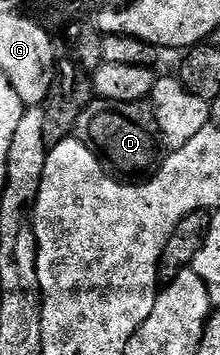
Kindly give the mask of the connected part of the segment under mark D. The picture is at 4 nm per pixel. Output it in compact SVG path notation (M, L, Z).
M92 98L81 117L77 117L73 135L94 155L102 156L106 166L119 177L150 176L160 166L165 155L165 144L159 133L155 108L147 101L108 103L106 99Z

